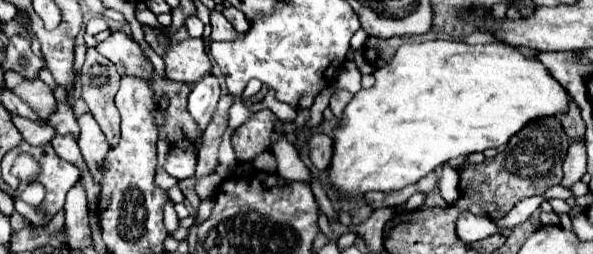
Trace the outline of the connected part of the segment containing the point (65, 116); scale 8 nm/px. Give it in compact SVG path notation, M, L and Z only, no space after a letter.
M57 104L57 112L49 118L49 124L55 126L57 134L71 134L71 136L79 138L79 126L73 116L73 110L67 108L65 104Z

